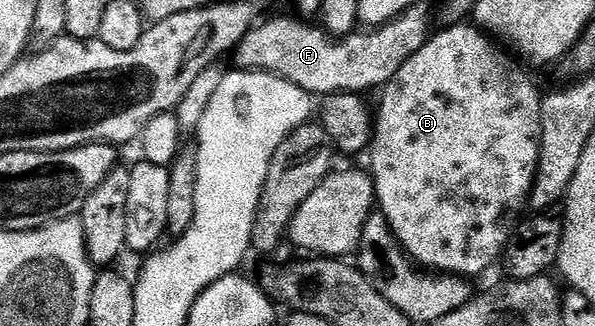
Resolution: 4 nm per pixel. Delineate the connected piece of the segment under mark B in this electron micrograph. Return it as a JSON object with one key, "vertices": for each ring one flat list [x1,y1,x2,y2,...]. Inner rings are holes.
{"vertices":[[450,24,442,29,446,30,439,34,437,31,381,91,382,107,376,110,374,136,368,151,368,170,374,179,377,209,388,220,394,239,407,255,427,271,474,280,477,274,484,273,497,258,499,261,503,257,510,235,523,213,521,210,527,209,530,189,534,186,534,177,538,171,538,134,542,131,540,108,543,95,538,94,533,80,513,62,515,59,509,53,501,54,497,50,499,47,477,25]]}

